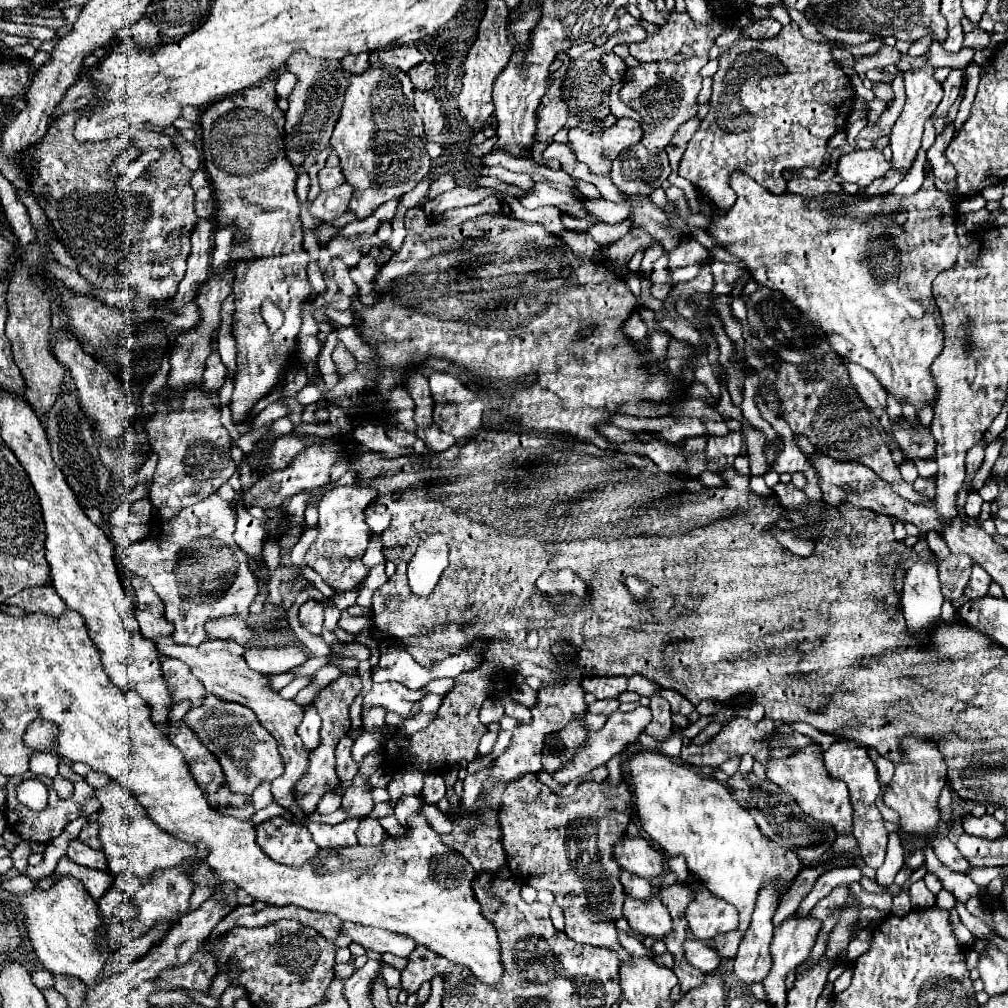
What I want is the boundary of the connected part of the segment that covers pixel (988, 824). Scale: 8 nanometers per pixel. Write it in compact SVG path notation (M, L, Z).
M965 813L961 817L961 825L967 835L975 835L981 839L1001 839L1007 835L1007 827L1001 825L993 815L973 817L971 813Z

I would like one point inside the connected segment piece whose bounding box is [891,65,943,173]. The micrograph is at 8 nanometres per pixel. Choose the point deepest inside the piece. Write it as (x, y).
(924, 92)

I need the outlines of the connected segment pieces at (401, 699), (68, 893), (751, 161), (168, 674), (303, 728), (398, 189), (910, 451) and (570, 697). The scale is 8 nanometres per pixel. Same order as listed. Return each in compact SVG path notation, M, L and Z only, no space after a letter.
M375 683L373 689L365 695L363 709L371 705L381 705L391 713L407 715L415 701L423 699L427 691L409 691L401 683Z
M53 871L49 877L53 879L49 889L41 889L35 881L31 893L15 895L17 909L23 915L25 935L45 969L51 973L79 977L87 987L93 987L105 979L103 965L109 959L109 953L99 949L97 927L101 923L97 903L91 899L79 879L71 875L59 875L57 871Z
M791 23L781 29L773 39L739 39L731 49L725 49L719 57L719 71L713 77L711 109L701 121L699 131L691 137L687 151L679 163L679 175L695 185L699 195L719 207L719 213L727 211L735 203L735 191L731 191L729 177L735 169L749 175L767 191L779 195L787 190L783 178L785 167L821 167L827 141L833 133L841 131L847 123L855 99L855 89L849 77L835 67L831 57L831 45L813 43L805 39Z
M163 659L161 669L163 669L163 677L167 681L167 687L175 699L175 703L191 699L193 705L199 705L203 701L205 689L199 683L199 679L193 677L191 669L185 663L181 663L177 659Z
M315 705L305 707L303 721L297 727L297 735L301 737L307 751L313 751L319 745L319 727L321 727L321 717L315 711Z
M369 67L361 75L351 75L349 77L349 87L345 93L345 103L341 109L341 117L335 125L331 145L341 159L341 171L345 175L345 183L353 187L353 197L349 201L351 213L355 213L357 221L363 221L375 213L379 205L383 205L389 199L403 197L405 193L413 191L417 183L429 173L431 169L431 159L425 149L425 133L423 133L423 123L419 119L419 113L413 107L413 83L411 79L389 67Z
M905 419L893 425L893 433L907 457L929 457L935 453L935 437L925 427L911 427Z
M559 639L557 643L551 645L551 655L553 655L553 661L559 667L563 667L563 669L557 671L551 681L547 681L547 683L543 681L541 683L541 689L537 693L537 703L531 709L531 723L519 723L517 725L517 729L513 731L513 737L511 737L511 743L509 743L507 751L497 757L491 775L483 783L481 795L489 795L499 785L507 787L509 783L517 781L519 777L523 777L527 773L533 773L533 775L539 773L542 768L541 754L539 753L543 749L545 737L549 733L553 733L553 731L563 729L569 721L585 715L585 701L583 701L585 691L583 691L583 687L579 683L581 681L581 671L577 667L577 651L575 651L575 647L571 643L567 643L567 639Z

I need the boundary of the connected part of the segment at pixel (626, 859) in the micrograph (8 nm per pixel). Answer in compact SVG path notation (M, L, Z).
M643 837L621 839L615 845L615 859L619 867L653 881L663 875L663 855L655 851Z

